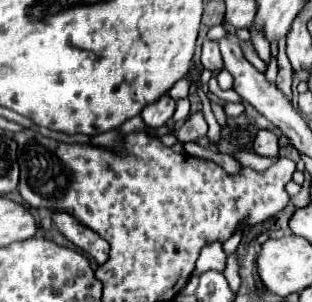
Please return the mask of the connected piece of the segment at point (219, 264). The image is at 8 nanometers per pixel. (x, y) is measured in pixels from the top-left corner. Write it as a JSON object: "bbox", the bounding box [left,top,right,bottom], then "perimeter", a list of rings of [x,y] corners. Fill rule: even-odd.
{"bbox":[195,243,227,275],"perimeter":[[[217,243],[217,245],[207,245],[207,247],[201,251],[201,257],[197,259],[195,275],[201,275],[201,273],[211,271],[211,269],[223,273],[223,271],[225,271],[225,263],[227,263],[227,255],[223,253],[221,243]]]}

